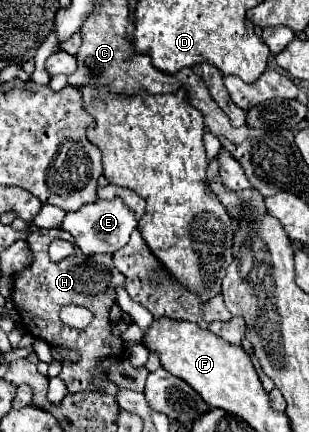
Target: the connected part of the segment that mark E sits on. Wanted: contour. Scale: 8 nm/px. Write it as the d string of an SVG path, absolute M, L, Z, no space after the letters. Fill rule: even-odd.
M98 198L96 202L82 206L82 210L66 214L66 218L62 222L62 228L74 236L76 244L80 246L80 250L84 254L96 254L96 252L114 254L116 250L120 250L128 242L130 232L136 226L138 226L138 222L136 222L134 214L126 208L126 204L120 198L112 198L112 200Z

